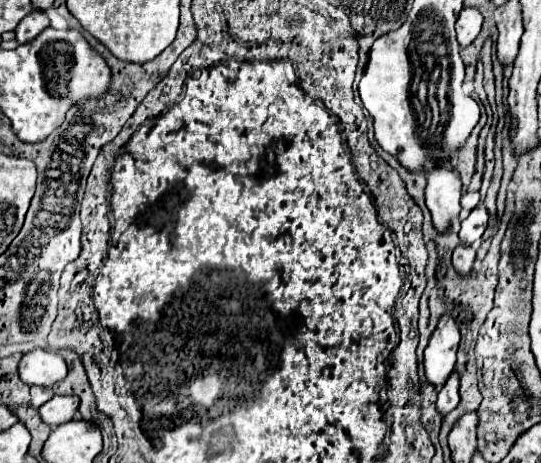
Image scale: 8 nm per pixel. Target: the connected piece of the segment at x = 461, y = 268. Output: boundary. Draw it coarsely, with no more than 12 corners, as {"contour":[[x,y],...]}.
{"contour":[[460,244],[452,266],[466,276],[472,270],[476,250]]}

